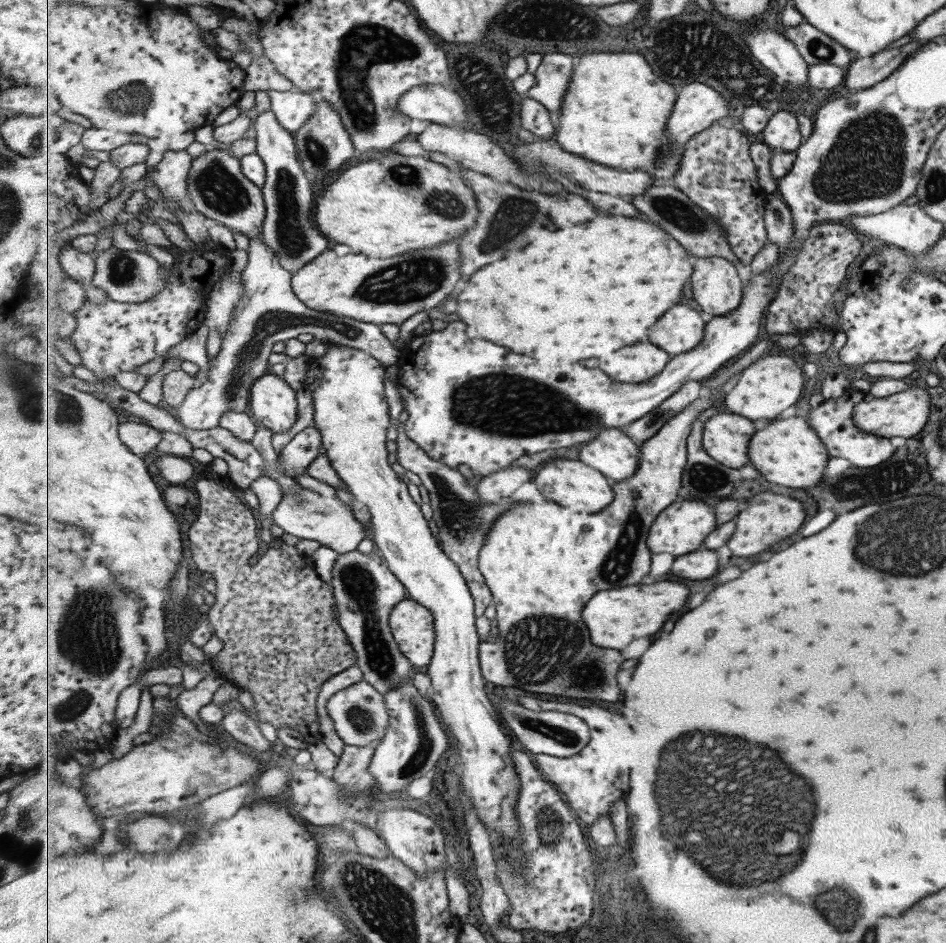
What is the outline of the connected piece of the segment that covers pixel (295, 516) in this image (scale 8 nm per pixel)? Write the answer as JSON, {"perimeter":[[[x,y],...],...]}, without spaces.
{"perimeter":[[[298,484],[295,489],[284,494],[283,500],[274,510],[272,518],[274,523],[285,532],[299,539],[317,540],[322,545],[333,548],[340,555],[357,550],[359,544],[367,538],[365,524],[361,524],[353,516],[353,510],[343,500],[339,500],[336,495],[333,497],[321,496],[319,492]]]}

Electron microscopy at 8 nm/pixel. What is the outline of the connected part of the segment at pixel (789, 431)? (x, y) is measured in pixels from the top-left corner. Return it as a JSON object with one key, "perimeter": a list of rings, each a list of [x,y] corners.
{"perimeter":[[[787,414],[787,420],[775,420],[765,430],[759,430],[753,438],[751,446],[751,462],[775,484],[787,486],[787,488],[811,488],[817,486],[823,478],[823,468],[827,464],[827,452],[824,443],[817,438],[805,420],[799,416]]]}

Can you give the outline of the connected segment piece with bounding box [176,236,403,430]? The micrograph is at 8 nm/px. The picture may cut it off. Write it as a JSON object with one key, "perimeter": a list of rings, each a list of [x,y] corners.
{"perimeter":[[[251,238],[250,250],[248,251],[248,262],[242,274],[243,286],[245,286],[245,295],[237,304],[229,325],[229,333],[225,335],[223,347],[219,355],[210,361],[210,370],[205,382],[194,384],[192,392],[185,397],[185,402],[177,409],[177,417],[187,429],[205,430],[210,428],[219,428],[221,426],[221,416],[231,412],[245,413],[249,411],[249,398],[251,398],[251,389],[262,377],[265,377],[269,370],[269,356],[273,354],[275,342],[291,340],[301,334],[312,334],[317,339],[345,344],[353,348],[369,351],[385,367],[398,365],[403,359],[403,351],[395,348],[389,338],[381,332],[380,325],[369,322],[361,322],[349,317],[337,316],[331,313],[323,313],[310,309],[297,296],[292,287],[293,273],[285,270],[269,246],[264,244],[264,238]]]}

